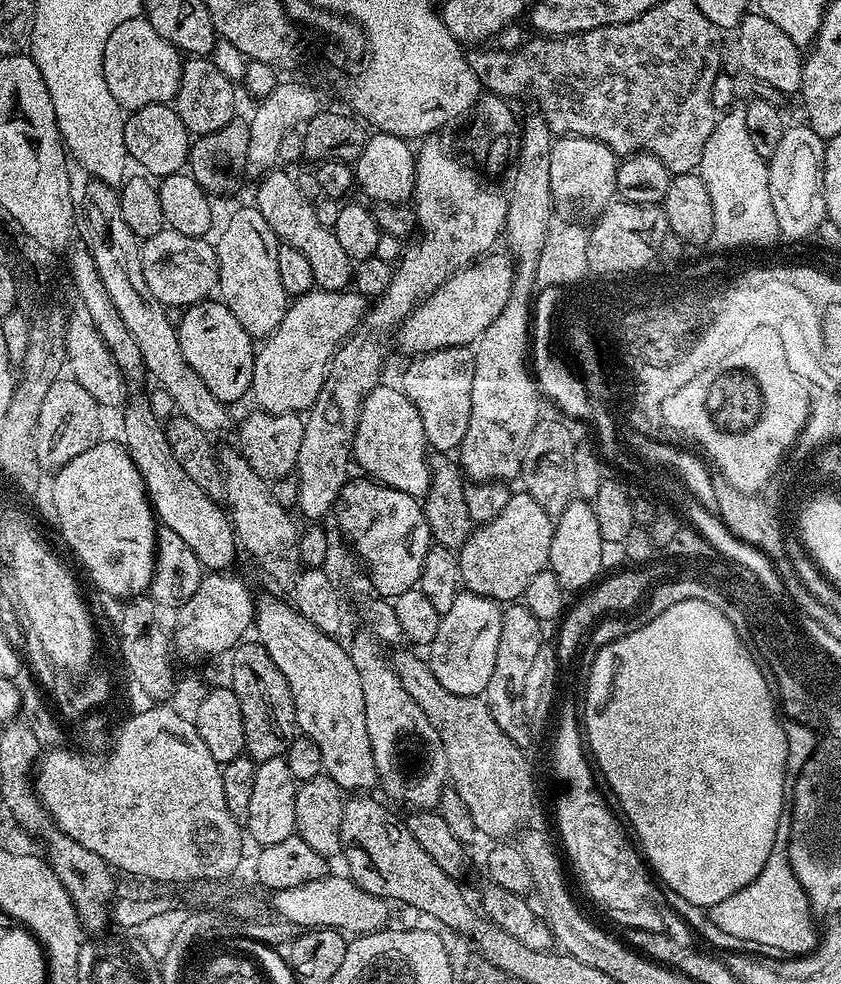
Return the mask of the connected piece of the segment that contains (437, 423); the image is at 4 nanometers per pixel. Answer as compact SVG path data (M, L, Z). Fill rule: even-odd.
M456 346L417 355L410 360L400 382L401 391L414 402L421 415L431 449L455 451L466 434L470 418L470 395L473 389L475 353L471 347Z

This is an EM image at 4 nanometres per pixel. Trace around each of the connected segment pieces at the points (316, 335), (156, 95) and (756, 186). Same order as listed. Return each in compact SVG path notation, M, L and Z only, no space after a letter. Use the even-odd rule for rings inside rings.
M313 288L306 295L295 297L282 322L256 351L250 394L258 399L257 405L272 415L298 414L311 408L337 347L356 331L369 307L369 297L350 288L342 291Z
M146 19L122 22L122 26L114 26L114 34L106 38L106 50L104 51L106 86L110 86L110 94L114 94L116 101L125 110L175 101L181 74L182 53L180 49L166 42L166 38L162 38L162 34L158 34L158 30L154 30L154 26L150 26L150 22Z
M736 107L717 119L706 150L702 150L698 174L706 182L720 240L729 244L771 240L776 235L778 218L774 214L774 202L770 202L768 162L758 154L750 130L746 130L743 107Z

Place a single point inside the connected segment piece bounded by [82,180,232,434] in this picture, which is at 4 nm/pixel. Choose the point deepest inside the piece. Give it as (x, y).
(115, 248)

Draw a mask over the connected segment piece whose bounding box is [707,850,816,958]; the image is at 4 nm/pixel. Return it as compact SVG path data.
M783 850L774 851L770 858L766 858L762 874L758 874L750 886L742 886L738 894L730 894L730 898L718 902L707 911L727 934L745 937L759 945L773 945L785 957L795 958L806 954L808 950L814 950L816 923L810 918L808 904L800 892L797 879L792 875L792 868Z

